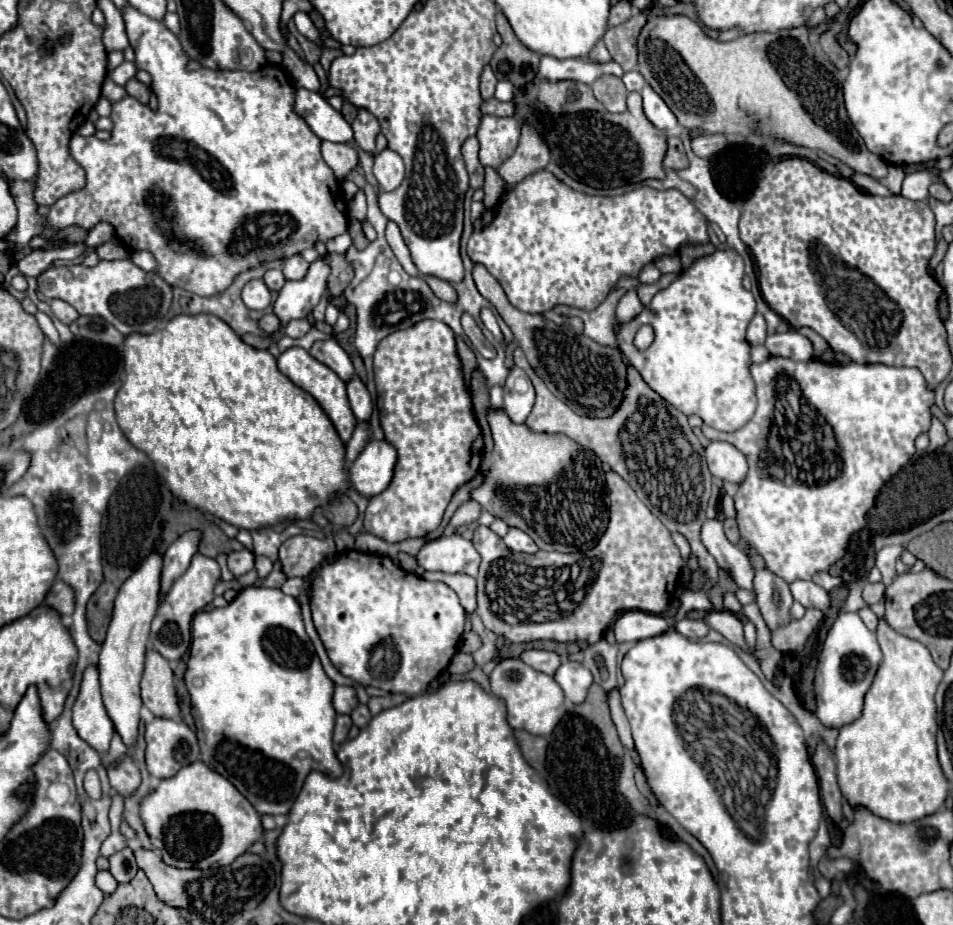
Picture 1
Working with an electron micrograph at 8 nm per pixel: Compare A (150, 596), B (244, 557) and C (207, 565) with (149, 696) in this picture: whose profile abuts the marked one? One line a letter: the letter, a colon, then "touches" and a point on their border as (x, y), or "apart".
A: touches (141, 678)
B: apart
C: touches (160, 654)

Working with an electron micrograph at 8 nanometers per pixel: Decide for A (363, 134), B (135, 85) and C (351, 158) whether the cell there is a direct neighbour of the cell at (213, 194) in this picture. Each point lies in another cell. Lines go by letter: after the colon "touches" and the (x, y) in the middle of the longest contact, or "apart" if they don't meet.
A: apart
B: touches (137, 99)
C: touches (327, 164)

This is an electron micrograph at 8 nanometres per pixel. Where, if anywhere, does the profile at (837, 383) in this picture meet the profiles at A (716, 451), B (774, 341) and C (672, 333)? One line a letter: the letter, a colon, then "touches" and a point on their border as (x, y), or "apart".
A: touches (739, 451)
B: touches (791, 359)
C: touches (751, 416)

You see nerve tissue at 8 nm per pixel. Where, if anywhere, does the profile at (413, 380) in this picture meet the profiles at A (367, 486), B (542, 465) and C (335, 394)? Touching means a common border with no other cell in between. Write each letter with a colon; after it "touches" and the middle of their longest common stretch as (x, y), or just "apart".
A: touches (393, 468)
B: touches (481, 463)
C: apart

